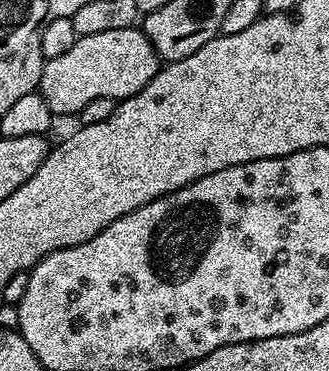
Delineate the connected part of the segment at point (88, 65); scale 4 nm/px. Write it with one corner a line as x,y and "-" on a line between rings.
142,27
105,30
102,34
78,37
65,54
46,61
38,91
56,117
78,114
93,98
113,98
117,102
129,99
158,74
160,67
159,55

